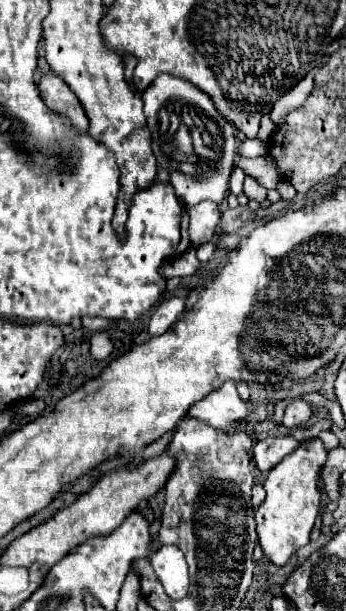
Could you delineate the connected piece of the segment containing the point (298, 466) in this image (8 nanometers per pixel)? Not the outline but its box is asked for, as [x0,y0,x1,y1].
[255,439,327,565]

